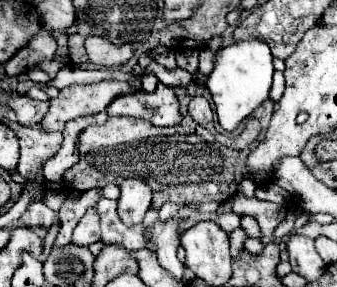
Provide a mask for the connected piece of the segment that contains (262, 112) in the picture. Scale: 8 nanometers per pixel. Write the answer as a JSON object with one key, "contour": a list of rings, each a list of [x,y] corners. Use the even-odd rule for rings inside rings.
{"contour":[[[268,99],[264,105],[260,105],[250,117],[256,117],[262,125],[264,125],[264,131],[266,131],[266,127],[268,127],[268,123],[270,123],[270,117],[272,117],[272,113],[274,113],[274,103]]]}

